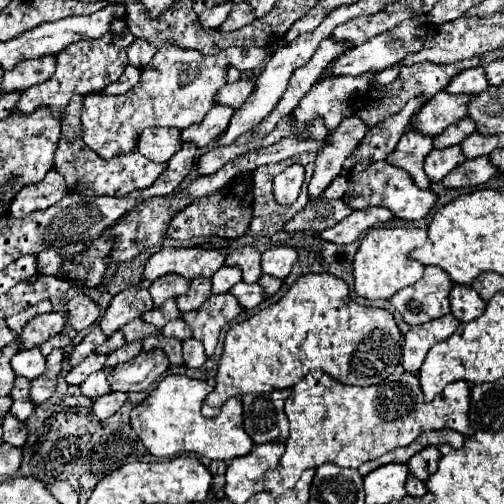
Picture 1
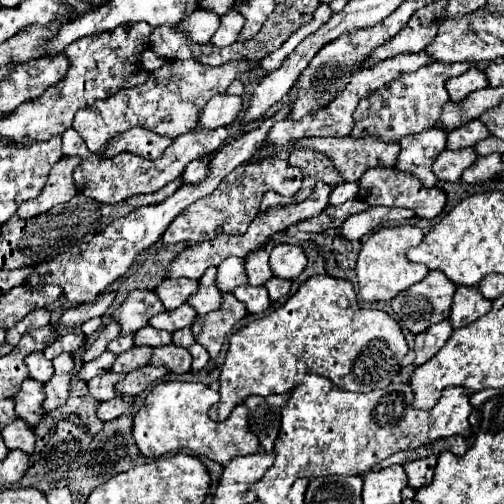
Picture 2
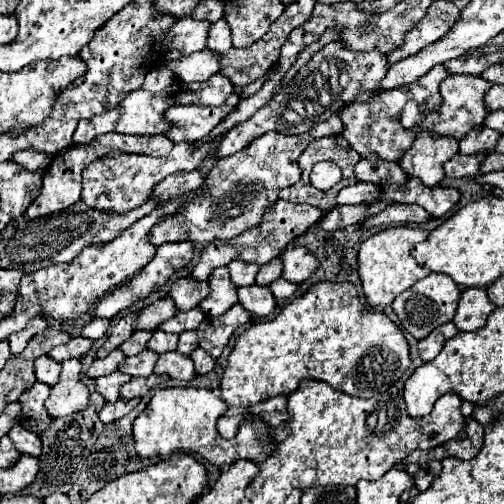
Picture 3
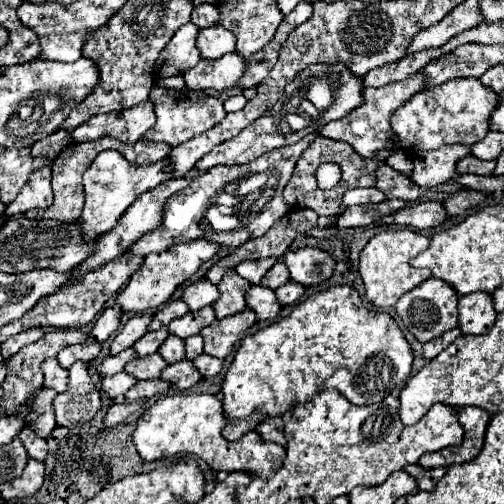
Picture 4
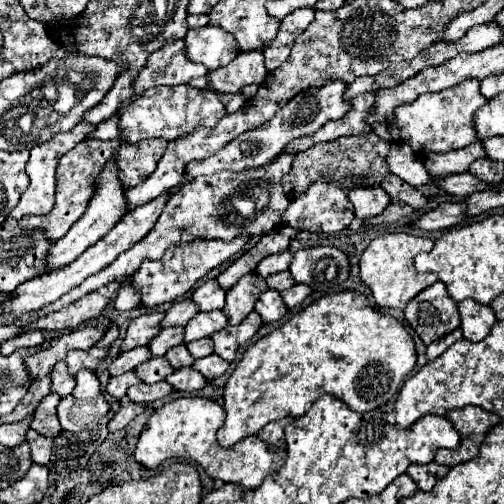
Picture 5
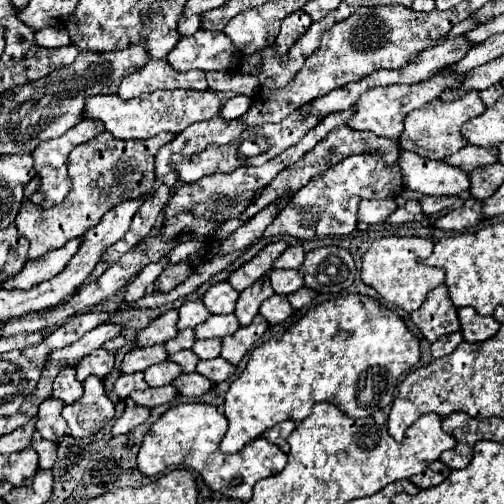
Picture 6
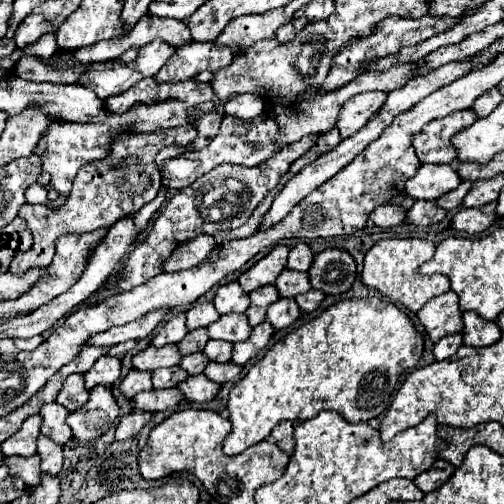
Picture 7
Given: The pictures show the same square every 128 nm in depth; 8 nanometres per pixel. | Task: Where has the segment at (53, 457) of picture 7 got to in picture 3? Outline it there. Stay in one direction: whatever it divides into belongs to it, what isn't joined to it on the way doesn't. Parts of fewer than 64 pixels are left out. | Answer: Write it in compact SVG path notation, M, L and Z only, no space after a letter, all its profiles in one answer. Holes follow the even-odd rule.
M16 424L12 430L10 430L10 440L16 444L16 450L20 454L30 454L30 456L40 456L40 450L42 450L42 444L40 444L40 436L36 432L30 432L26 430L24 426Z

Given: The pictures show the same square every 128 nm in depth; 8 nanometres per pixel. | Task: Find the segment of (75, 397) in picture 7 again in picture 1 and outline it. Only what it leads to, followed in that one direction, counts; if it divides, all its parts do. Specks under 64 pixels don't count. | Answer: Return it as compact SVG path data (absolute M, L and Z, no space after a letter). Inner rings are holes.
M30 348L30 350L20 350L14 358L12 358L12 370L16 372L16 376L24 376L28 380L34 380L36 376L40 376L44 372L44 356L40 354L38 348Z

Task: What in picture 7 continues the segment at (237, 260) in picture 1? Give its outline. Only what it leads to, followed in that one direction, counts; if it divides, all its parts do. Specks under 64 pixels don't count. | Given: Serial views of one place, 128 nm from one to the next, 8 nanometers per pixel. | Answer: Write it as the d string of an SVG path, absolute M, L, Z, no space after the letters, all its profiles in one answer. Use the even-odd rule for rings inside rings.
M284 270L284 272L280 272L280 276L276 278L276 284L274 284L274 286L278 288L280 296L284 296L284 298L294 298L294 296L310 290L310 280L308 280L308 274L306 274L306 272Z

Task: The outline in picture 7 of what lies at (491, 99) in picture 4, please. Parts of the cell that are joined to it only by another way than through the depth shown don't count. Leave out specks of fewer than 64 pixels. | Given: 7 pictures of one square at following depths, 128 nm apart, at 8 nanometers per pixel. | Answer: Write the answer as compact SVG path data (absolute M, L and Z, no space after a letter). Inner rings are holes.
M466 108L428 122L420 134L412 136L418 160L422 164L450 164L452 160L456 160L456 150L452 148L450 140L456 132L470 126L476 118L476 112L472 108Z

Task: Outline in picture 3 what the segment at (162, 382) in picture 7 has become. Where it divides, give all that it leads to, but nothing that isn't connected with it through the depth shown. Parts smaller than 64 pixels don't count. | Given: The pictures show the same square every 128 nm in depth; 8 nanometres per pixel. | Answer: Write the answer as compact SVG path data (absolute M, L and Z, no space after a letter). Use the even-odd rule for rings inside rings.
M144 350L136 356L130 356L126 358L122 364L120 364L120 372L128 374L128 376L150 376L152 374L152 368L158 360L158 354L152 352L152 350Z

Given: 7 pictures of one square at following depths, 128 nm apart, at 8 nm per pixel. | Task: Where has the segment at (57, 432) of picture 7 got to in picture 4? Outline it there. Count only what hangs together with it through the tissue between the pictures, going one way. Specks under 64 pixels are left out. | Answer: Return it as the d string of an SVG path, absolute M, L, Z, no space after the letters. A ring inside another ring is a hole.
M40 388L30 406L30 412L26 414L26 426L32 428L42 438L48 438L50 432L56 428L54 410L52 410L52 400L56 394L58 394L56 390Z

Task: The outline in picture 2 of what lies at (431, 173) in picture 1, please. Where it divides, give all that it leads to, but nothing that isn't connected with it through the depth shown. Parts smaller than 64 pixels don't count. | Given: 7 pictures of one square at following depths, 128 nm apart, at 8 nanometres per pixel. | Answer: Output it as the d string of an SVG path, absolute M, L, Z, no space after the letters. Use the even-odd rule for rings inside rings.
M462 148L460 152L452 152L452 150L444 150L432 164L432 172L436 174L438 180L446 180L446 182L458 182L464 168L468 168L472 162L476 160L476 152L474 148Z

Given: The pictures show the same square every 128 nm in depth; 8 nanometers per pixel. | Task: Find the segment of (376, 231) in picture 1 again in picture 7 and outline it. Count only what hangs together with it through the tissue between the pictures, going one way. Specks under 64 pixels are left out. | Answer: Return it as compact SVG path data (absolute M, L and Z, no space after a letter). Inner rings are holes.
M390 238L390 240L378 240L364 258L362 268L362 282L368 288L376 288L384 296L388 296L392 302L402 304L410 312L418 312L430 298L440 296L450 290L450 280L444 274L432 274L424 276L418 272L420 264L428 262L434 256L434 244L420 238Z

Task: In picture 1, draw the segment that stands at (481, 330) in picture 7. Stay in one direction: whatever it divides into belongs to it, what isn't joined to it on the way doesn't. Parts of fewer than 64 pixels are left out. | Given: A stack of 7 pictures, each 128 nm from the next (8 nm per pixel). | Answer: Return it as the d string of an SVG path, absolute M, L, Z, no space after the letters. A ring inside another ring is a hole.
M454 284L452 292L450 292L450 306L452 306L452 314L460 322L468 322L468 320L478 318L484 312L486 302L476 294L476 290L472 286Z

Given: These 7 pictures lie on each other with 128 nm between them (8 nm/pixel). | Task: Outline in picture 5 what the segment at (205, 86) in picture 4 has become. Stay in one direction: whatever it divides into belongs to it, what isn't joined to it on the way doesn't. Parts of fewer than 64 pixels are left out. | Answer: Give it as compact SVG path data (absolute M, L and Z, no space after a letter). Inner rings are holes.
M260 50L240 52L228 66L210 70L206 74L208 86L216 92L236 94L248 84L260 84L266 78L264 56Z

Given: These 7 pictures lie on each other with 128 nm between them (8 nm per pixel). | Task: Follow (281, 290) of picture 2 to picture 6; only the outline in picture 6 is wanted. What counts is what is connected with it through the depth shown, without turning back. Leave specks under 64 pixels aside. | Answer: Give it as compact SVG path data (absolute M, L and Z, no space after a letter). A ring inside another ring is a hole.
M304 286L304 288L296 290L296 292L292 292L292 294L288 296L288 302L290 302L290 306L292 306L294 310L300 310L302 306L310 304L310 302L312 302L312 298L314 298L314 290Z

